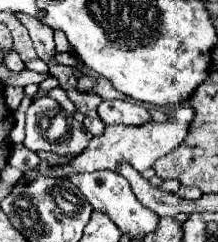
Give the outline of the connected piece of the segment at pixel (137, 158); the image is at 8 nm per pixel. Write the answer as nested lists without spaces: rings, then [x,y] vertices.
[[[188,103],[178,105],[172,115],[172,119],[168,123],[146,123],[140,127],[126,127],[126,125],[108,125],[104,135],[100,137],[92,137],[92,141],[88,143],[88,147],[70,163],[66,165],[56,165],[56,167],[48,167],[48,171],[44,175],[50,175],[54,179],[66,179],[74,173],[86,173],[86,171],[100,171],[100,169],[108,169],[108,171],[118,171],[120,163],[130,163],[136,171],[144,171],[148,167],[154,165],[156,159],[168,155],[188,133],[188,125],[194,117],[194,111]]]

